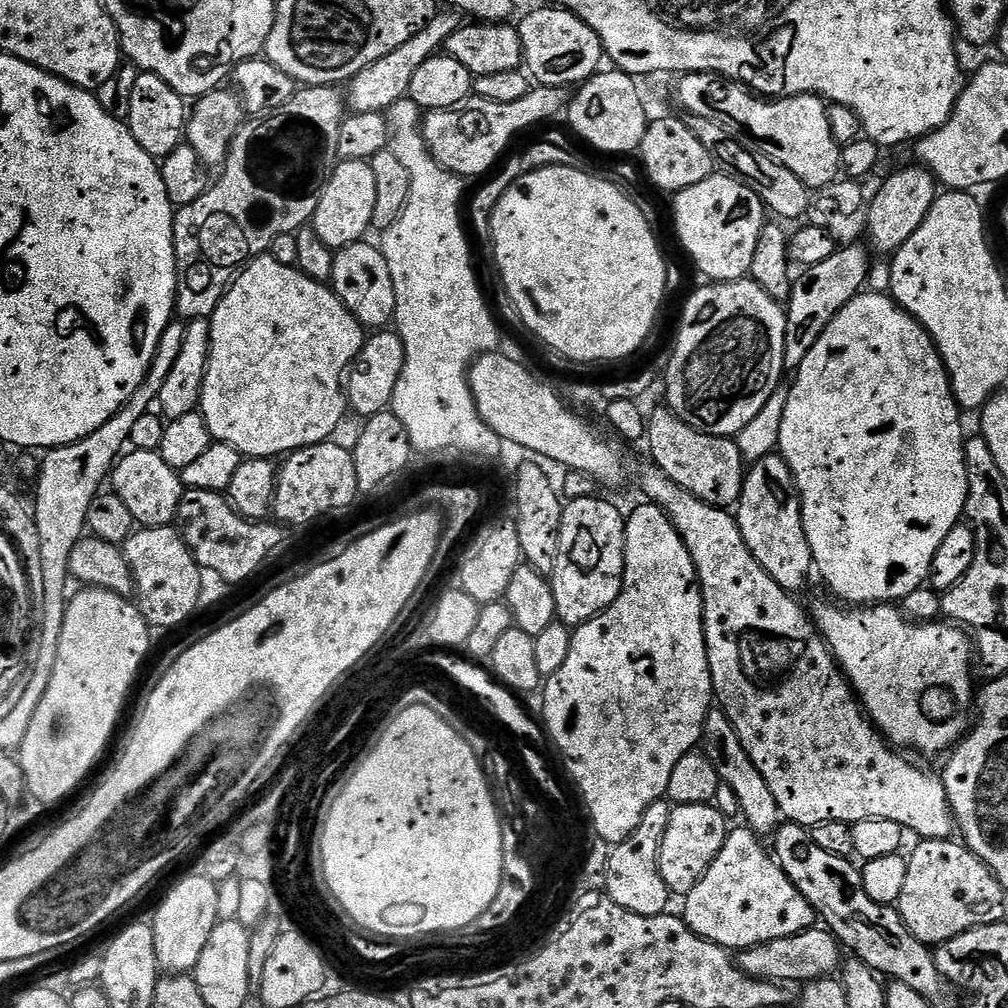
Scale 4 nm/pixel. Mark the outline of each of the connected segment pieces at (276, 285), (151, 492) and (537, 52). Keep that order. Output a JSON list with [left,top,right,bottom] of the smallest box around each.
[[198,254,366,458],[110,451,186,528],[518,8,605,90]]

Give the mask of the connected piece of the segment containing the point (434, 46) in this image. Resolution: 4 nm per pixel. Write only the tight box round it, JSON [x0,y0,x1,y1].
[346,10,462,112]

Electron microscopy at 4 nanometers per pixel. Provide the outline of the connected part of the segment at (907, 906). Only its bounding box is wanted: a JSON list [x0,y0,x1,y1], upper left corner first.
[898,840,1006,946]

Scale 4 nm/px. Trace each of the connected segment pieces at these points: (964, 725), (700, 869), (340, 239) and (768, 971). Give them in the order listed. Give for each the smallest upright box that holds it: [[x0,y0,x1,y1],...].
[[814,603,974,756],[658,804,730,898],[310,160,378,250],[739,926,842,986]]

